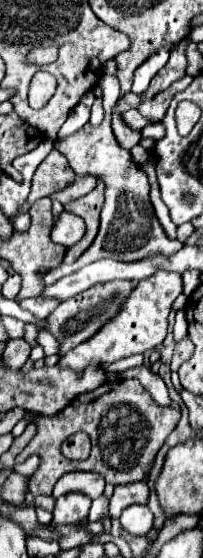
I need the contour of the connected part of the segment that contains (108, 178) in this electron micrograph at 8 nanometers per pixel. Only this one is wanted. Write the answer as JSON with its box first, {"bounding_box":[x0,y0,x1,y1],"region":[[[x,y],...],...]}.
{"bounding_box":[43,74,183,285],"region":[[[103,74],[100,77],[99,85],[102,88],[103,108],[105,110],[105,119],[97,129],[91,129],[89,125],[85,125],[83,129],[79,129],[77,133],[73,133],[71,137],[63,139],[57,143],[57,149],[69,159],[69,165],[73,167],[75,173],[91,173],[95,177],[101,177],[105,181],[105,205],[101,211],[101,227],[99,233],[95,237],[95,241],[91,243],[91,247],[71,265],[59,265],[57,269],[51,269],[43,281],[49,285],[65,275],[71,275],[73,271],[81,269],[87,263],[93,263],[97,259],[103,257],[111,257],[117,261],[139,261],[139,259],[147,259],[153,255],[165,255],[165,257],[173,257],[183,243],[173,241],[165,235],[165,231],[161,229],[151,201],[149,201],[149,181],[147,175],[133,163],[133,157],[129,151],[125,151],[111,129],[111,107],[113,107],[119,99],[120,84],[113,76]]]}

